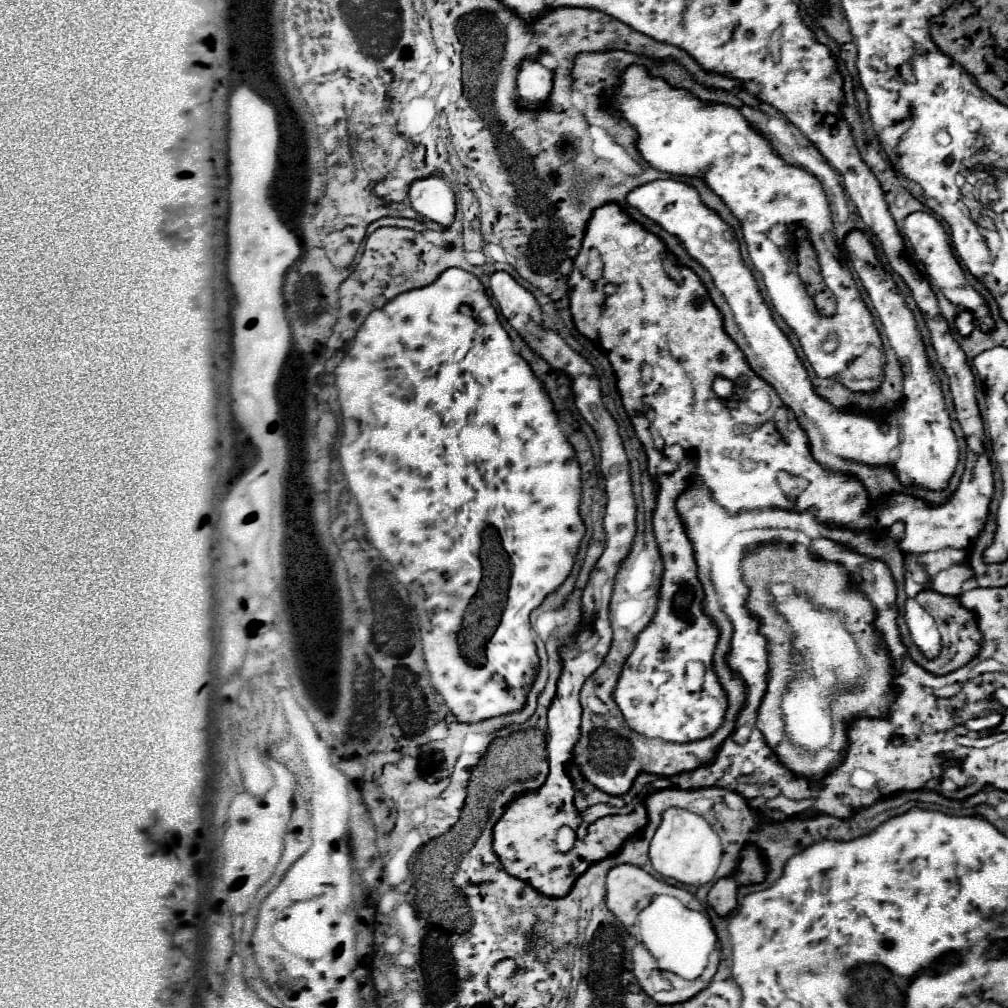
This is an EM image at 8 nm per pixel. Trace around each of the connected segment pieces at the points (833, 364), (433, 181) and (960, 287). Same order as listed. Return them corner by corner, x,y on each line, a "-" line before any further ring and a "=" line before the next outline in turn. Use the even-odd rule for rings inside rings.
630,66
622,74
622,78
624,78
624,82
618,90
616,102
618,102
622,116
638,130
638,150
640,150
642,158
650,166
654,166
662,172
668,172
668,174
702,176
706,180
706,184
726,202
726,206
732,210
732,214
742,222
742,232
744,232
744,240
746,240
752,264
758,272
762,272
764,286
768,290
768,296
770,296
776,312
786,320
786,324
798,336
802,350
804,350
808,362
812,364
814,372
820,378
840,378
842,372
854,362
854,358
858,358
868,346
882,344
880,334
874,326
874,320
872,320
866,304
862,302
860,292
856,288
856,282
854,282
850,270
846,268
844,256
836,244
836,236
832,230
830,206
828,206
826,194
824,194
818,178
814,178
812,174
808,174
802,168
786,164
772,150
768,140
764,140
764,136
760,136
742,118
742,114
738,110
734,110
730,106
722,106
722,104
716,104
716,106
704,104
704,102
688,96
684,90
672,90
666,82
662,82
658,78
650,78
646,74
646,70
640,66
-
782,222
784,224
800,222
800,226
804,226
808,230
808,238
812,238
812,246
816,246
816,256
820,258
820,270
824,282
837,298
838,312
832,318
820,318
820,314
816,314
816,306
812,306
812,300
808,298
808,294
804,294
804,284
800,282
800,278
796,278
796,262
794,262
792,254
786,256
780,250
780,246
776,246
772,240
768,240
768,232
776,224
782,224
-
826,338
838,340
838,348
830,354
826,354
822,350
822,342
=
428,176
412,182
408,194
410,194
412,208
420,216
440,224
442,228
452,226
454,212
456,212
454,192
442,176
=
914,212
914,214
910,214
910,216
904,220
904,236
906,240
910,242
910,246
912,246
914,254
916,254
916,258
918,258
918,262
924,266
928,280
930,280
934,286
938,286
938,288
942,290
942,294
944,294
952,304
956,304
956,306
960,306
960,308
966,308
966,310
960,310
960,312
958,312
954,324
956,324
958,336
968,338
968,336
972,334
972,330
974,330
974,314
972,314
972,312
982,304
982,296
968,284
962,266
958,264
956,256
952,254
952,248
950,248
950,244
948,244
948,236
946,236
942,224
938,222
936,216
928,214
928,212

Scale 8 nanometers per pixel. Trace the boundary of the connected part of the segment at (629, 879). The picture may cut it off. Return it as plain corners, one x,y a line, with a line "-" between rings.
622,864
622,866
616,866
608,872
608,878
606,878
606,886
608,886
608,894
606,894
606,902
608,902
608,908
610,912
628,928
632,930
634,928
634,920
638,916
640,910
644,910
654,896
661,894
670,894
670,896
676,897
682,901
685,905
689,906
691,910
703,911
704,907
699,902
695,895
687,891
682,886
666,884
662,880
656,880
654,876
650,876
648,872
644,872
642,868
638,866
628,866
628,864

